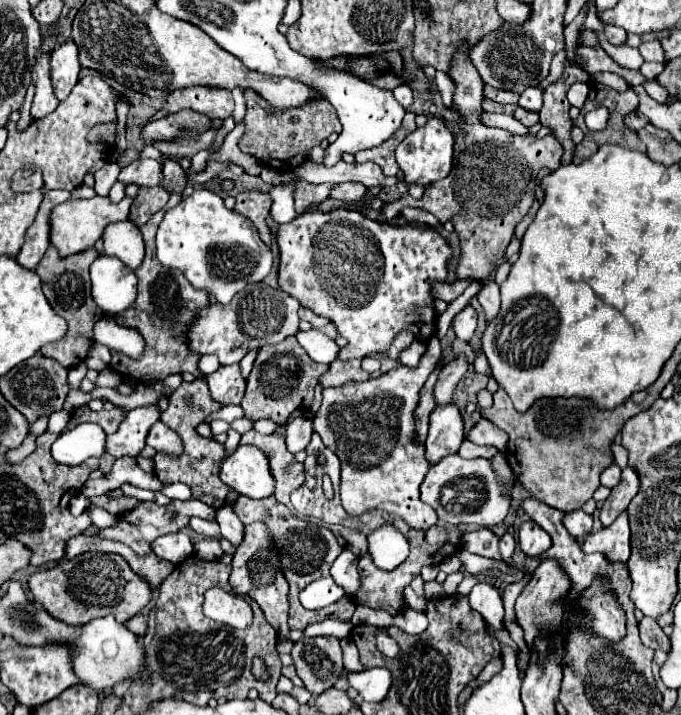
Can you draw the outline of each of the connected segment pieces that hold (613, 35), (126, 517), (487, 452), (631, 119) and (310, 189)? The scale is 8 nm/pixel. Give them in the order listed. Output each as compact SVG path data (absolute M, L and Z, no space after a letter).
M604 25L604 35L612 45L624 45L627 40L627 32L616 25Z
M190 499L190 501L172 501L170 505L156 505L156 503L142 503L132 511L126 511L122 515L118 515L116 525L106 527L100 531L100 537L112 539L112 541L120 541L124 545L128 545L134 553L138 553L140 557L146 557L152 553L150 545L154 539L158 539L160 535L168 535L168 533L176 533L182 527L188 525L188 519L192 515L198 515L202 519L214 519L216 511L210 509L206 503L198 501L198 499Z
M462 441L462 445L460 445L460 451L458 451L458 455L462 455L462 457L466 457L466 459L474 459L474 457L486 457L486 459L490 459L490 457L494 457L494 453L500 453L498 449L494 449L494 447L480 447L480 445L474 445L472 441Z
M632 111L632 113L628 113L628 115L624 117L624 123L626 123L630 129L634 129L634 131L640 131L642 127L646 127L646 125L648 125L648 119L646 119L642 113L638 113L638 111Z
M298 183L296 189L296 213L302 215L306 211L314 211L314 207L318 207L320 201L324 201L330 195L330 187L332 183L322 183L322 185L314 185L314 183Z

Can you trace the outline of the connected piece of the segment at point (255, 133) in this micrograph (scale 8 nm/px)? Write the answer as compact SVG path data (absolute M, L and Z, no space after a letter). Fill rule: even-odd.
M254 89L246 91L246 133L240 139L238 147L242 153L254 155L258 161L266 163L272 169L278 171L294 171L298 165L302 165L308 157L308 151L316 145L320 145L324 139L328 139L330 133L340 133L340 121L336 117L334 107L322 99L322 101L310 101L310 105L302 105L300 109L270 109L270 105L264 105L262 97L254 93Z

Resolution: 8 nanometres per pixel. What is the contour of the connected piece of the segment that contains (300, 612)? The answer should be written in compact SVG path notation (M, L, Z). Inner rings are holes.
M274 495L266 497L266 499L252 499L252 497L238 497L238 501L234 503L234 511L238 513L238 517L242 519L244 525L252 523L252 521L264 521L270 531L276 535L276 541L280 541L280 553L282 553L282 569L284 575L290 583L290 619L288 625L290 629L306 629L306 625L310 623L318 623L324 619L338 619L338 621L348 621L353 616L356 605L348 596L344 596L336 601L330 607L326 607L324 611L306 611L300 605L300 591L310 585L312 581L320 579L320 577L328 577L330 575L330 567L336 561L336 557L342 553L340 543L336 541L336 537L332 535L330 529L314 525L310 521L302 521L298 517L294 517L286 505L282 505L280 501L276 501Z

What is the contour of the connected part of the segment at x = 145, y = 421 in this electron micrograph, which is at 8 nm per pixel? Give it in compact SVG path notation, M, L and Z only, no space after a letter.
M148 405L128 411L118 431L108 435L106 451L114 457L124 457L124 455L136 457L144 449L146 433L156 421L160 421L158 405Z

